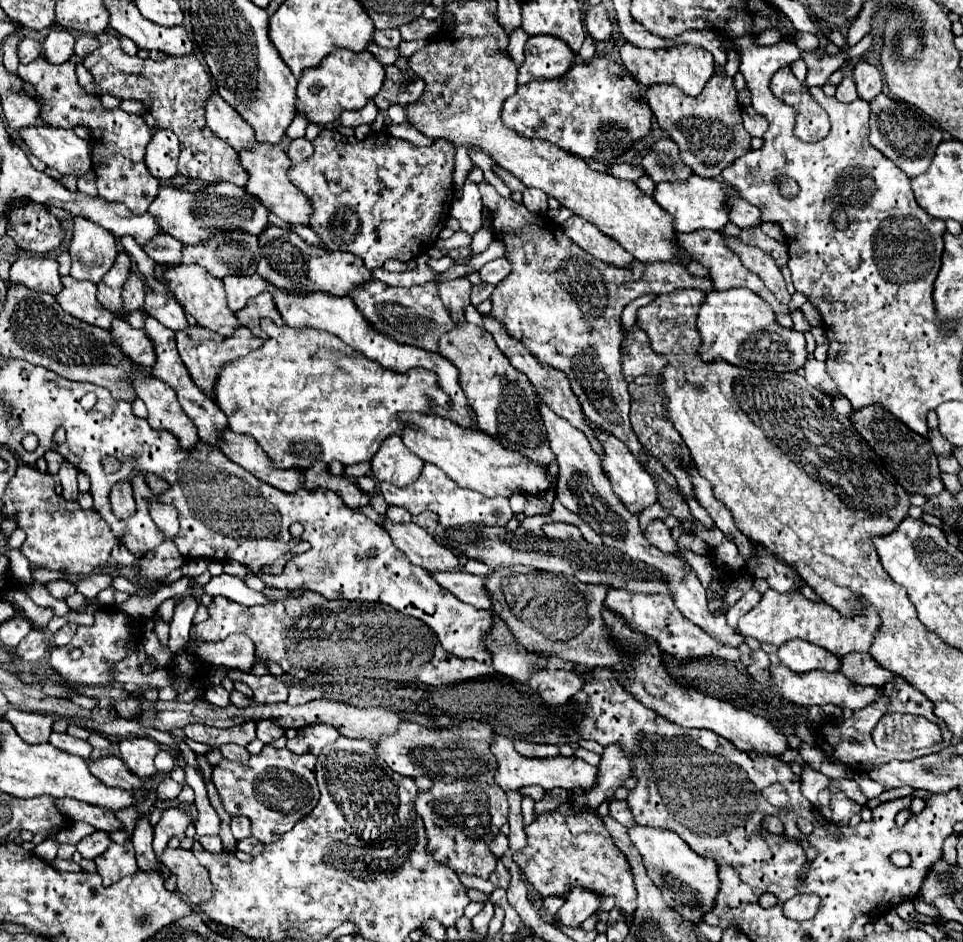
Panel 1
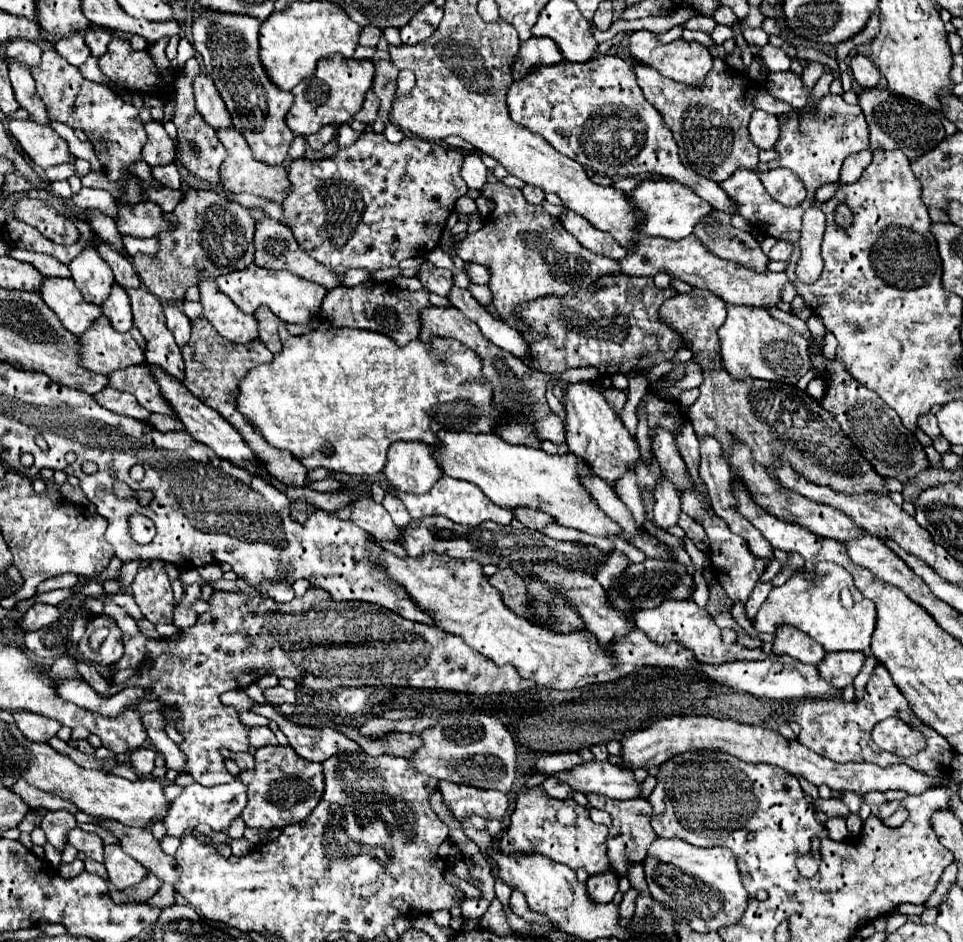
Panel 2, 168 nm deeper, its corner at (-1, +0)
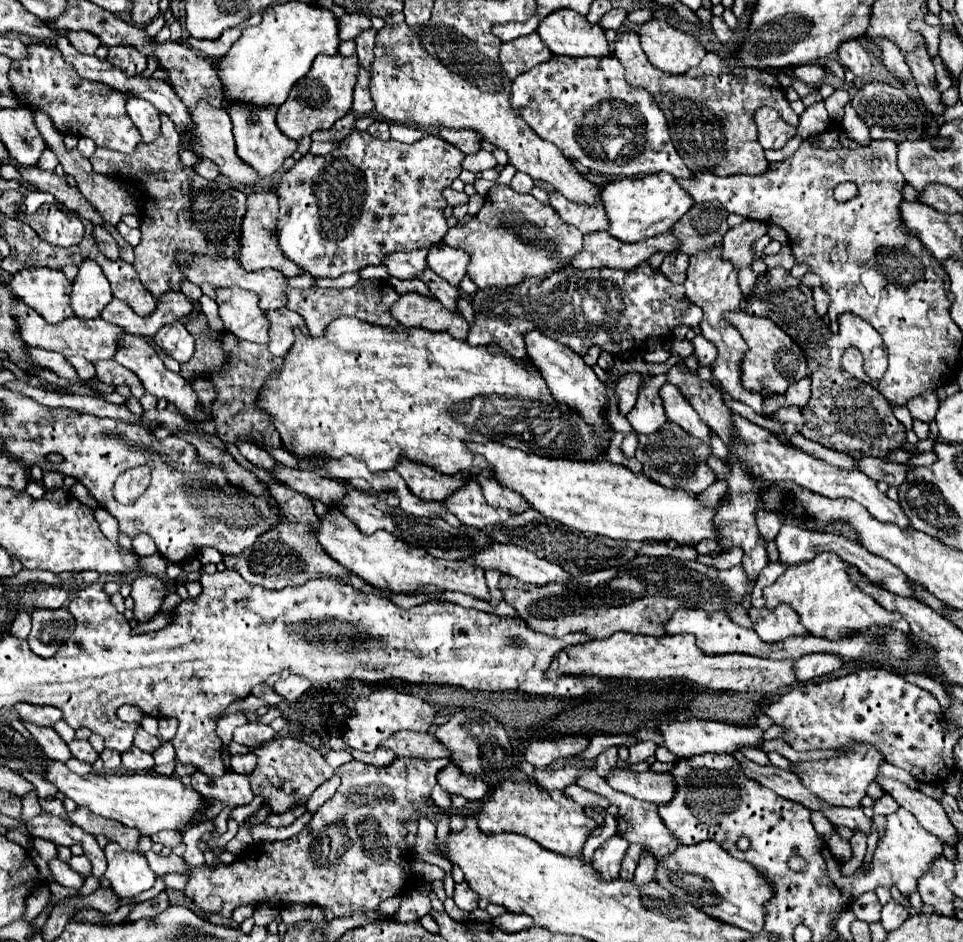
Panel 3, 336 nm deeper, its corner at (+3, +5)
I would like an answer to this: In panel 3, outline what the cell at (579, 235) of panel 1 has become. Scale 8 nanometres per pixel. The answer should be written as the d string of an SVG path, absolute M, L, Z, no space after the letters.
M595 184L597 188L597 202L595 204L577 204L573 200L567 200L559 192L549 192L549 204L555 208L561 220L567 224L579 228L583 234L585 232L595 232L595 230L605 230L605 224L609 224L603 204L599 200L603 186Z

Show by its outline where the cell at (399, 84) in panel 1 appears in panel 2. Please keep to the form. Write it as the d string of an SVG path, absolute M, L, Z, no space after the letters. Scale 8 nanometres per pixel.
M378 50L372 59L375 67L377 67L375 81L373 81L373 91L381 99L379 117L373 123L373 131L375 133L381 133L383 127L385 127L385 123L389 121L391 103L393 103L393 97L395 97L395 91L397 91L397 75L399 75L399 69L391 63L389 57L387 51Z

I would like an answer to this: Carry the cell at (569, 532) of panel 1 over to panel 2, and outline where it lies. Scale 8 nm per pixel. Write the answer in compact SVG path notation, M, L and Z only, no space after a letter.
M515 509L513 511L515 517L529 529L545 529L547 525L553 525L553 517L541 513L541 511L533 511L533 509Z

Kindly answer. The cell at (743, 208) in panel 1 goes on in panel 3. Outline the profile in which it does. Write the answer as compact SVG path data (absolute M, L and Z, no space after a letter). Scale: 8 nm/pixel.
M553 56L513 80L511 104L515 112L543 140L555 144L565 158L577 160L587 170L609 176L611 180L655 172L669 172L675 178L691 176L691 170L675 152L661 108L647 90L627 84L625 70L615 56Z

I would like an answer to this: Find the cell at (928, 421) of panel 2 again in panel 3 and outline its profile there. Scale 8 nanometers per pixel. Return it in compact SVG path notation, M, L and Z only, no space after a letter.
M929 390L929 392L923 392L921 396L915 396L913 400L907 402L907 408L913 418L923 420L923 422L931 422L937 414L937 408L939 408L937 392Z

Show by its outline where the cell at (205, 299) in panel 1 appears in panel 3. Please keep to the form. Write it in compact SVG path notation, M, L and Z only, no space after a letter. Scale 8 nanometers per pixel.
M217 288L219 316L225 322L225 330L241 340L267 344L269 342L269 318L259 308L259 296L247 290Z

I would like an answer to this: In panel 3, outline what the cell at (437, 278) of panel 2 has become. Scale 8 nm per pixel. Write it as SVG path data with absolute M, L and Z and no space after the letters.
M427 248L413 250L413 252L391 252L385 256L383 264L385 264L389 276L407 280L407 278L415 278L417 272L427 268L425 256L427 256Z

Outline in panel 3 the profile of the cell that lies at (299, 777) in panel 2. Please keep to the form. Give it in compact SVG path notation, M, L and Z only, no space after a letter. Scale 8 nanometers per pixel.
M295 738L269 740L267 744L253 748L253 754L257 756L257 768L249 774L251 790L263 798L263 804L273 804L273 812L277 814L305 804L313 790L335 774L319 750Z

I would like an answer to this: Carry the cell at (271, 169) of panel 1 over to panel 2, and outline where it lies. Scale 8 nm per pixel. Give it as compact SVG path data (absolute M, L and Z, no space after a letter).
M221 129L221 131L217 131L217 137L229 151L227 159L221 165L221 185L227 191L251 193L251 195L257 195L257 197L263 197L263 199L275 201L275 203L285 201L285 195L289 195L289 179L287 179L285 165L267 165L267 163L257 161L253 157L253 151L249 149L245 137L241 137L241 133L237 133L235 129Z

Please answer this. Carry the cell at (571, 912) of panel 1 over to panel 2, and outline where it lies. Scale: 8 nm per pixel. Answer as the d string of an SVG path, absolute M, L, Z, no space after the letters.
M599 873L597 877L589 877L585 883L589 899L595 905L611 903L617 893L617 883L619 883L619 877L613 877L613 873Z

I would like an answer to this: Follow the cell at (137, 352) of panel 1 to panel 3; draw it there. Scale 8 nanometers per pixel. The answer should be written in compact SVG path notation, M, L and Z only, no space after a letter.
M21 300L13 302L13 318L17 322L17 330L21 340L25 340L25 344L33 344L37 348L45 348L51 352L61 352L63 356L73 356L73 354L81 354L85 356L89 362L99 362L99 360L109 360L113 358L119 338L121 338L121 328L117 328L115 324L109 324L101 318L97 320L77 320L75 316L59 322L59 324L49 324L45 322L37 312L33 312L33 308L29 308L27 304L23 304Z

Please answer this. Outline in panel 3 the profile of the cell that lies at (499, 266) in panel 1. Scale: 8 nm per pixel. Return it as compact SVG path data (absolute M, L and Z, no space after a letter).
M445 244L429 248L427 266L453 286L459 286L461 278L467 274L467 264L469 256L465 254L465 250L449 248Z

